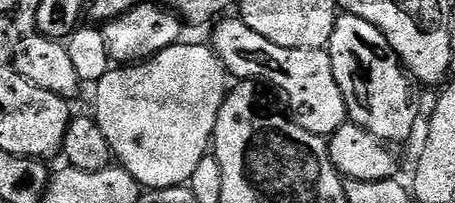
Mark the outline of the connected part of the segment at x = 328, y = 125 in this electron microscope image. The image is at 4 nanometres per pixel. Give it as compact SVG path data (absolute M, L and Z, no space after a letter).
M239 16L222 17L213 28L211 45L226 71L232 77L234 74L237 80L256 80L261 84L270 82L278 86L289 101L288 113L293 121L298 122L307 132L328 136L348 119L347 104L343 100L343 92L339 92L339 84L335 84L335 72L331 68L328 49L279 48L279 44L271 44L271 40L259 36L259 32L251 32L251 28L247 28Z

